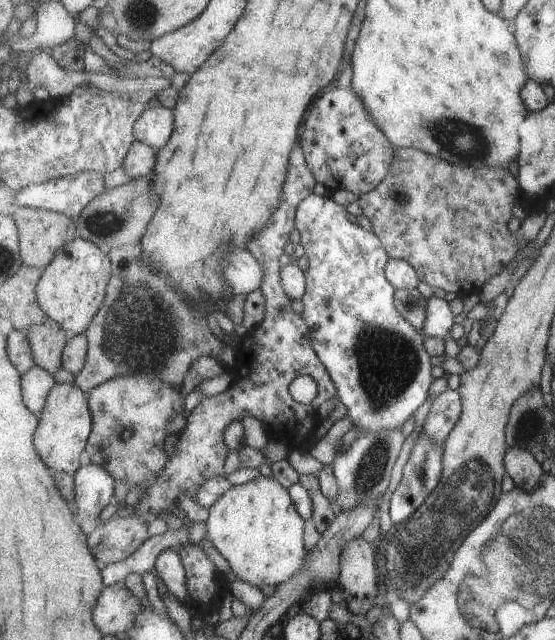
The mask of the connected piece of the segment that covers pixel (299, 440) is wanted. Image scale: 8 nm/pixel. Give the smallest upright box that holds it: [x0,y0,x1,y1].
[134,146,337,521]

